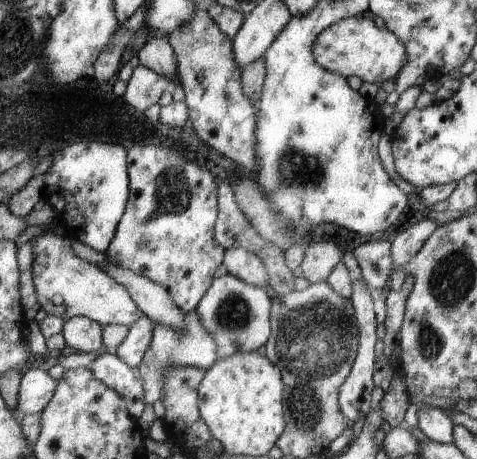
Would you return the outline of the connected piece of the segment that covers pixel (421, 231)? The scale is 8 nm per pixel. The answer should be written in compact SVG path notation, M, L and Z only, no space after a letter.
M439 216L433 219L419 221L393 238L392 253L394 271L407 262L410 262L410 259L415 254L418 254L422 245L425 244L429 236L437 229L440 221L441 218Z

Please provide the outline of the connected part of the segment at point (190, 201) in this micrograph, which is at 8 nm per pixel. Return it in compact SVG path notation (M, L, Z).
M154 144L130 146L127 161L130 196L105 255L110 264L167 287L184 312L194 312L225 256L213 237L218 214L216 180L180 152Z

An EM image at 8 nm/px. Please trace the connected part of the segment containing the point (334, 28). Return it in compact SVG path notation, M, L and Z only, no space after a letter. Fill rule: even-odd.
M348 17L326 27L312 44L313 55L321 67L344 78L358 76L360 80L381 86L389 78L396 78L408 61L404 43L388 29L376 28L370 18Z

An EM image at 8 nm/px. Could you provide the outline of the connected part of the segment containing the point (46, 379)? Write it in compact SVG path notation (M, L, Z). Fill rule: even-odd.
M30 369L21 375L17 409L22 414L41 413L56 390L58 380L52 378L47 371Z

